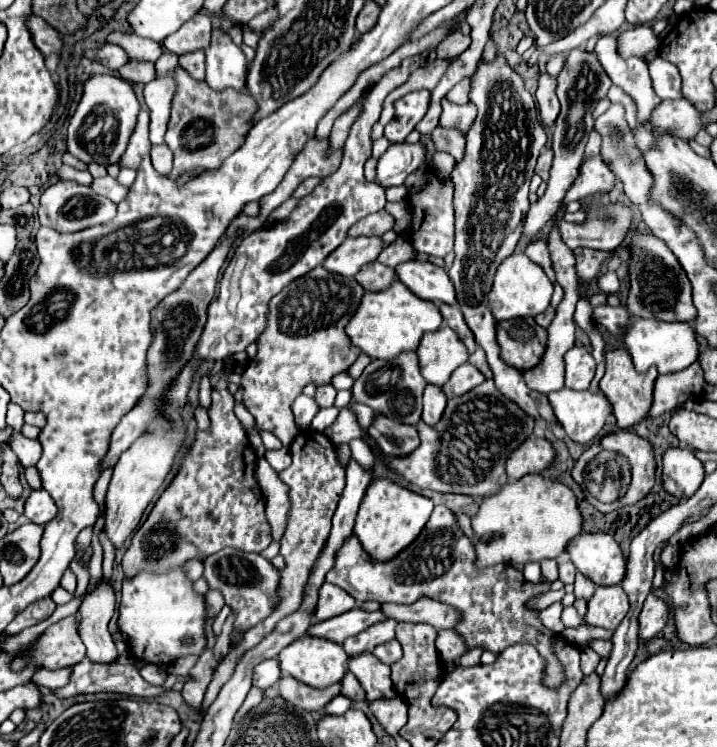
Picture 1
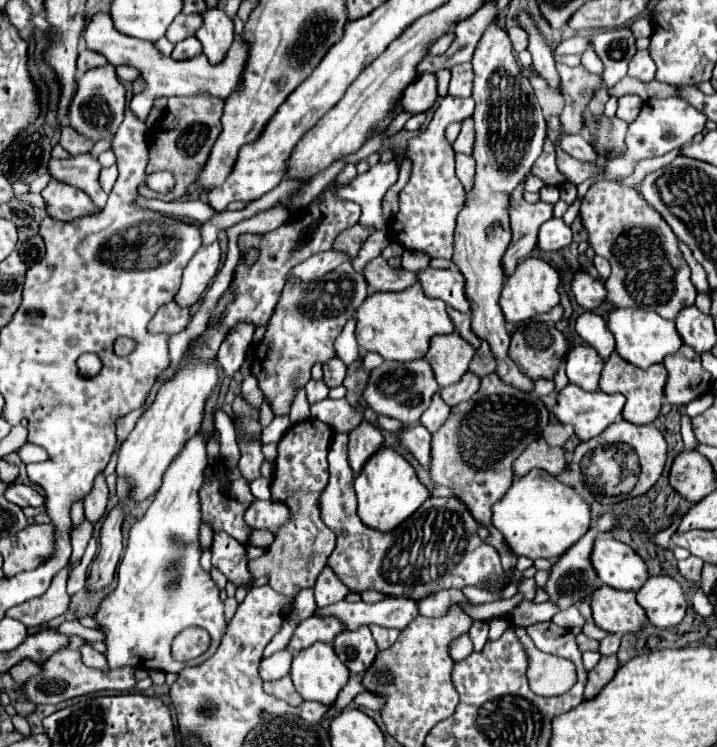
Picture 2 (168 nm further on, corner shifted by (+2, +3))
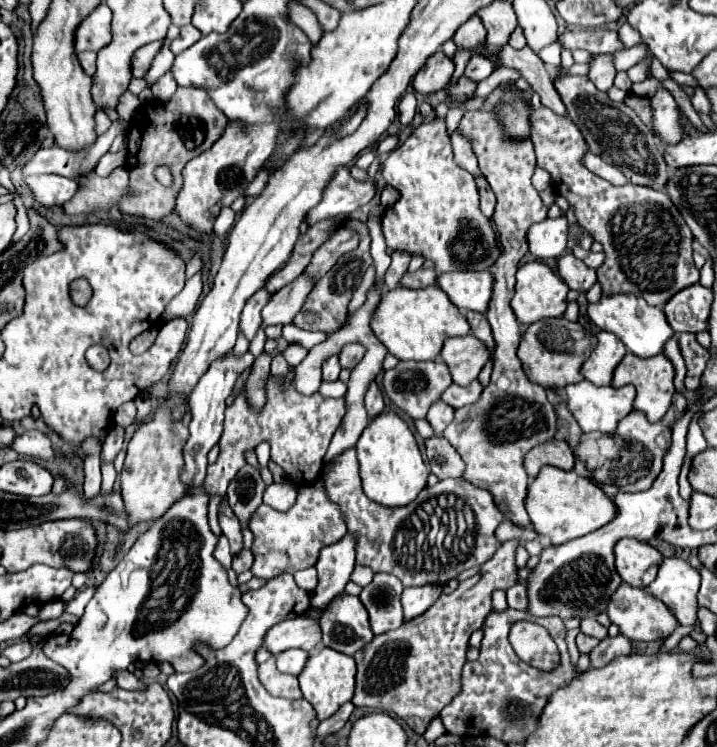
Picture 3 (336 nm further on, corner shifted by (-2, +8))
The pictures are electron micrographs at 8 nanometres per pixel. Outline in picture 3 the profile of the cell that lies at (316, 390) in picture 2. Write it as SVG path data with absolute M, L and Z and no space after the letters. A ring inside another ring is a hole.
M332 355L332 357L328 357L328 359L322 363L322 379L336 381L336 379L338 379L338 373L340 373L338 355Z

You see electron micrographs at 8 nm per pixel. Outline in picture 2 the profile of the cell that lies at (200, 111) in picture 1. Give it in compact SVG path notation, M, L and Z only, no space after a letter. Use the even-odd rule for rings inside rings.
M206 94L188 96L188 98L168 98L166 114L162 118L162 128L160 128L158 134L156 134L156 130L152 130L152 136L150 136L150 160L148 160L146 174L172 172L176 184L166 194L154 192L146 184L140 184L138 192L142 196L172 202L172 200L178 200L186 192L186 188L198 178L198 172L204 168L204 164L206 164L206 160L210 156L210 150L212 150L216 138L222 132L222 126L220 126L222 108L224 108L222 98L206 96Z

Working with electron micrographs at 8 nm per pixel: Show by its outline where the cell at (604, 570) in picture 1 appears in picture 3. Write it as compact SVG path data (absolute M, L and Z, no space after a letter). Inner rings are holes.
M620 539L616 543L616 569L630 587L646 589L656 579L662 559L662 553L646 541Z

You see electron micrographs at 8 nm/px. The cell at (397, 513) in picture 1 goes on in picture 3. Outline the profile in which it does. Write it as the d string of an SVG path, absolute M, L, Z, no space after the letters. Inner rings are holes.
M382 411L374 419L370 419L370 425L356 443L356 453L360 459L364 493L376 503L382 503L386 507L408 505L426 487L428 467L418 449L412 429L396 411Z

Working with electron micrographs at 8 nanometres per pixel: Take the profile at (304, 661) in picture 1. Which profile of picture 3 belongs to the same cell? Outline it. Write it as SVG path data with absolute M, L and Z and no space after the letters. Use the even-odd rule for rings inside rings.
M320 649L314 651L304 667L304 671L300 673L300 689L304 699L308 699L316 711L316 719L324 721L328 717L332 717L346 701L352 701L354 697L354 675L356 675L356 663L352 657L342 655L338 651L332 649Z

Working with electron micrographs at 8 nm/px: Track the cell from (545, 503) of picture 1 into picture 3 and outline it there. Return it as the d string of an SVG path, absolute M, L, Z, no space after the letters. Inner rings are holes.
M544 465L540 469L540 475L530 483L526 511L536 533L548 537L552 545L560 545L570 539L588 535L610 523L614 515L618 515L618 507L614 507L614 501L606 497L596 483L574 471L562 471L550 465Z

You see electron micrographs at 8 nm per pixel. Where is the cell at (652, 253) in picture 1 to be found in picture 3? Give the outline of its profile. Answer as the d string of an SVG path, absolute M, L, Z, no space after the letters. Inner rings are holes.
M540 107L530 115L530 133L532 133L530 137L534 141L534 149L536 149L538 167L550 173L556 195L562 195L570 203L578 223L586 231L590 231L596 241L604 245L606 263L598 267L598 281L604 293L634 293L646 299L650 305L662 307L674 293L698 283L700 273L692 261L692 241L694 241L692 231L690 227L686 227L682 213L674 207L672 199L664 191L656 191L656 189L642 187L642 185L630 185L630 183L616 187L608 183L606 179L588 171L582 163L582 157L588 151L588 145L582 133L568 117L562 117L550 111L548 107Z

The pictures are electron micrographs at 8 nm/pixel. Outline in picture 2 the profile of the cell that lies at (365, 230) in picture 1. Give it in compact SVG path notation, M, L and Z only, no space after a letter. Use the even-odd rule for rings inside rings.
M362 224L350 226L350 228L346 228L344 232L338 234L338 238L334 240L334 246L332 246L332 248L342 250L342 252L346 252L348 256L354 258L354 256L358 254L360 246L362 246L362 244L368 240L368 236L374 234L374 232L376 232L374 228L362 228Z

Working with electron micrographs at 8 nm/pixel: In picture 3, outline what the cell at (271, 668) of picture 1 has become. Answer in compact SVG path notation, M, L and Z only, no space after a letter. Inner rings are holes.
M288 649L288 651L282 651L280 655L276 655L276 665L278 665L278 671L282 673L290 673L290 675L300 675L306 661L308 661L310 653L302 651L302 649Z

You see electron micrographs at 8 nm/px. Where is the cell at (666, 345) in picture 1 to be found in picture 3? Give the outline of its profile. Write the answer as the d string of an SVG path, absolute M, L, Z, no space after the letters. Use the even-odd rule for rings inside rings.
M602 293L598 303L588 305L588 317L602 331L614 333L626 345L626 349L638 357L654 357L662 353L664 343L674 335L660 307L652 307L642 297L636 297L630 293L618 293L618 295Z

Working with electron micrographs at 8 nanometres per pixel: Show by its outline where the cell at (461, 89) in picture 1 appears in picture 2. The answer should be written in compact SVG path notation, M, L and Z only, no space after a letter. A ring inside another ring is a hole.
M446 96L440 100L428 128L414 136L406 148L412 160L412 174L400 192L400 210L392 222L392 234L398 244L408 250L420 250L432 258L452 258L452 236L456 216L464 204L464 186L454 174L454 150L444 138L444 128L450 122L460 122L472 116L474 100L460 96Z

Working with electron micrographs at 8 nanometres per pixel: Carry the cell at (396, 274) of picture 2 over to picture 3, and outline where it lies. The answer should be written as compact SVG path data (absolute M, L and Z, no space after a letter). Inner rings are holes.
M418 269L414 275L406 273L400 283L404 287L410 287L410 289L422 289L422 287L434 285L436 279L438 279L438 273L434 269Z

